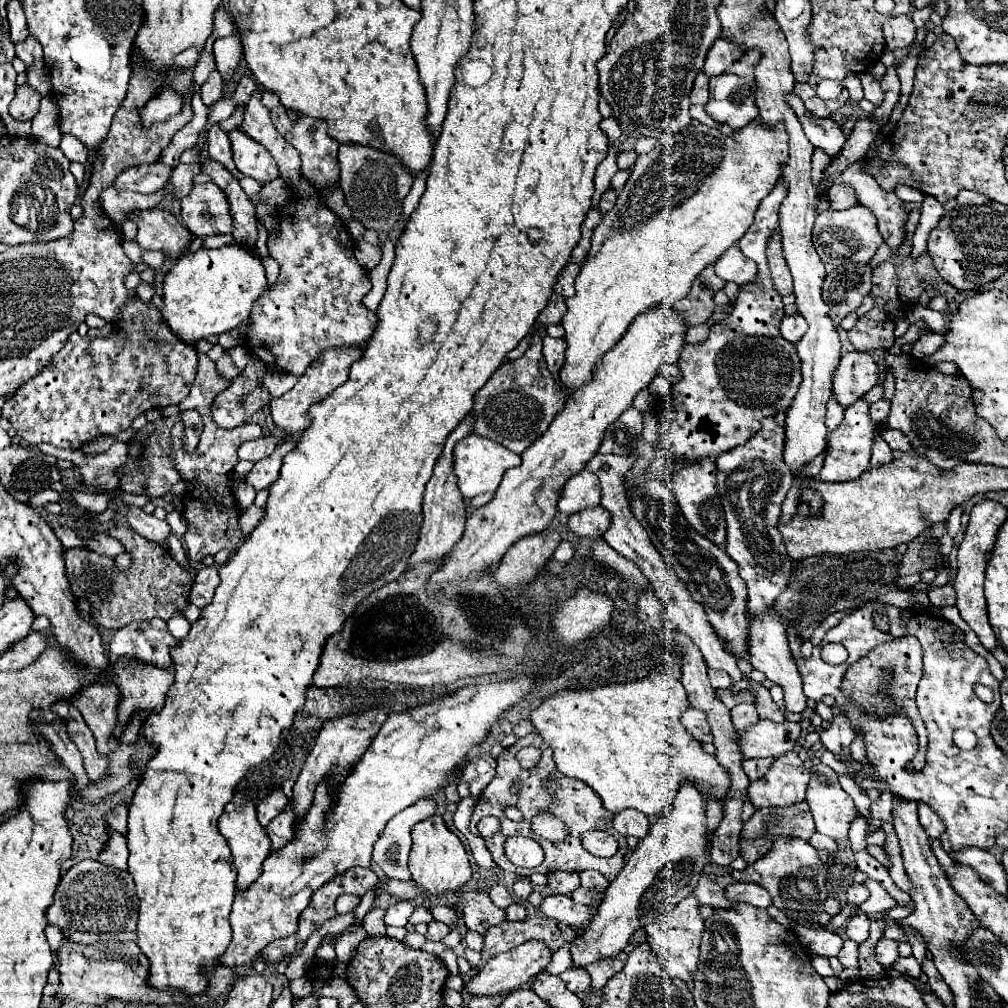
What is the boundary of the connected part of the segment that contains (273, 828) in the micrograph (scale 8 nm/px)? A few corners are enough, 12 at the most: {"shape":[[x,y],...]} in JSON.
{"shape":[[287,803],[265,829],[271,837],[271,851],[293,839],[295,811]]}

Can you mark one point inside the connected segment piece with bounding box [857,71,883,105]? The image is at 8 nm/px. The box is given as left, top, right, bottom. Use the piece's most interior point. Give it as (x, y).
(873, 93)

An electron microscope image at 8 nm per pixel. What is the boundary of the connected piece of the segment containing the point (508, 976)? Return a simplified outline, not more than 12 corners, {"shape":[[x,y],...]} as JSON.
{"shape":[[539,941],[491,957],[469,995],[509,995],[551,961]]}

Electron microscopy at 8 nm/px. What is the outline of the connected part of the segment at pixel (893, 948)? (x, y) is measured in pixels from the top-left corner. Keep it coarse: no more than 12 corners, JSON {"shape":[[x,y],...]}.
{"shape":[[879,939],[875,957],[883,967],[891,967],[897,955],[897,943]]}

